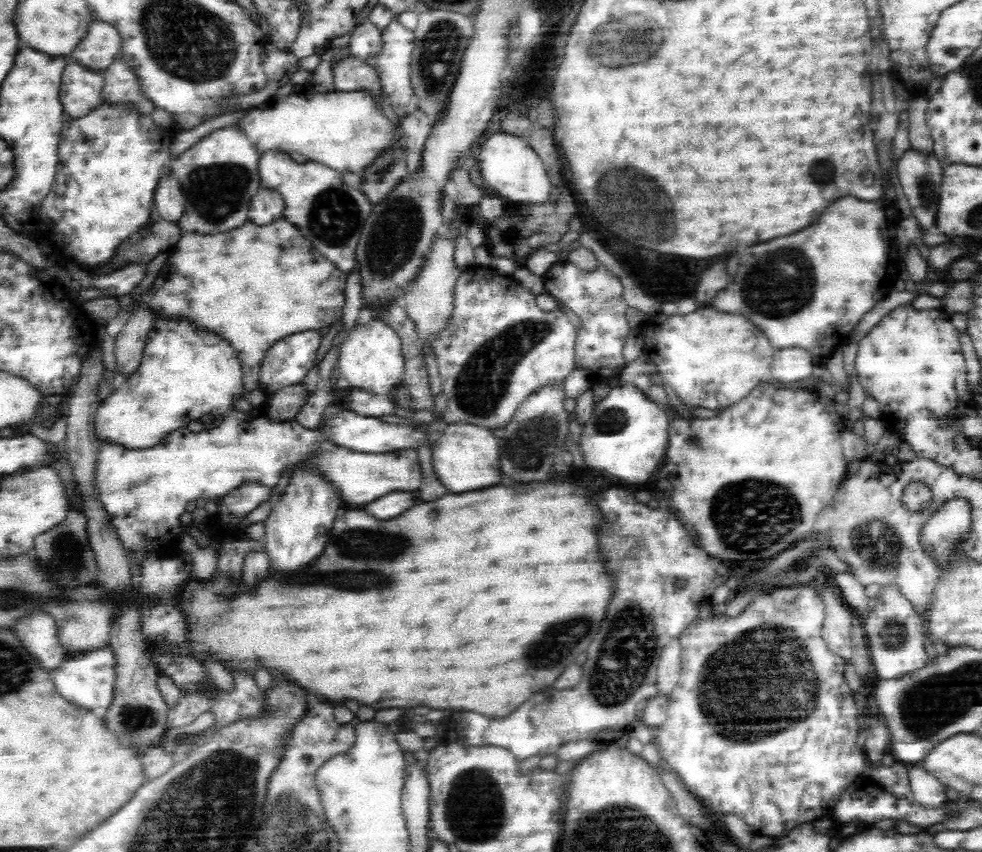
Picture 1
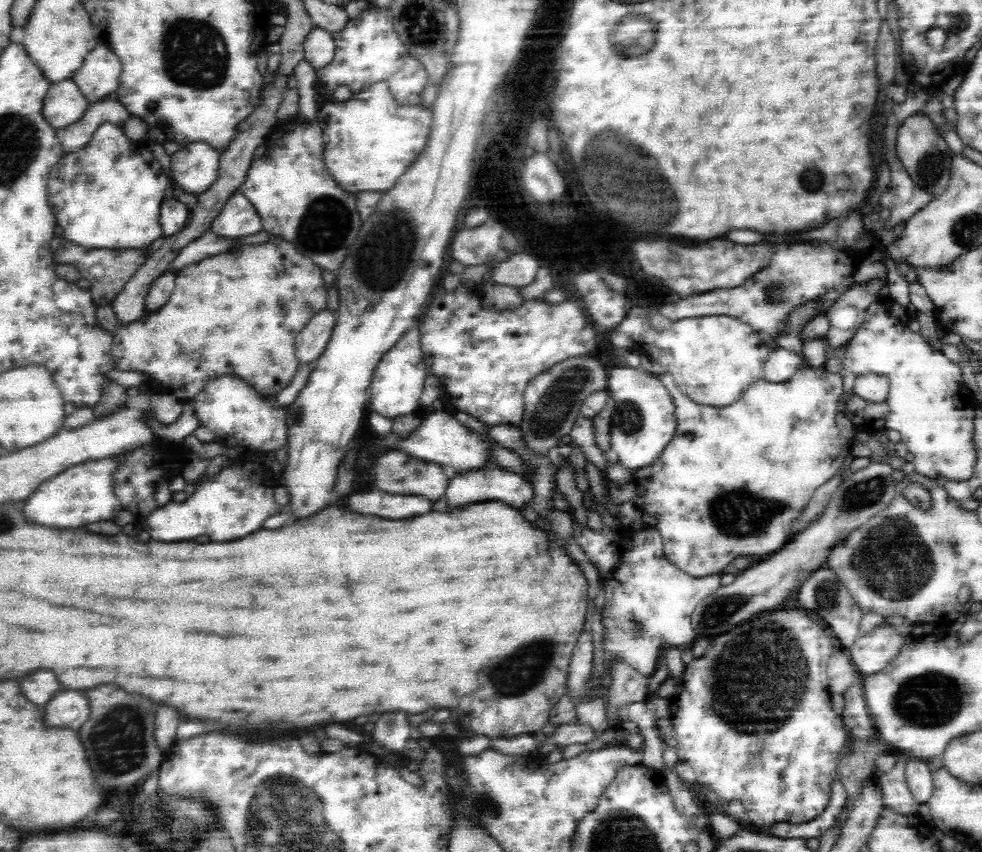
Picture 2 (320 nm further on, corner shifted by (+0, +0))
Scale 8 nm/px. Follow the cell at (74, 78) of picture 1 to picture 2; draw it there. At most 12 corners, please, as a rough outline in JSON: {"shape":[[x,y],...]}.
{"shape":[[73,79],[49,86],[41,113],[52,128],[80,120],[88,105]]}

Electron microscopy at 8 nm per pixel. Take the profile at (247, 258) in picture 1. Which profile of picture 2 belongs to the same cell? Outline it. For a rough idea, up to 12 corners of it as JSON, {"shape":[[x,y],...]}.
{"shape":[[274,236],[189,264],[112,332],[115,369],[181,401],[238,377],[274,398],[327,308]]}

